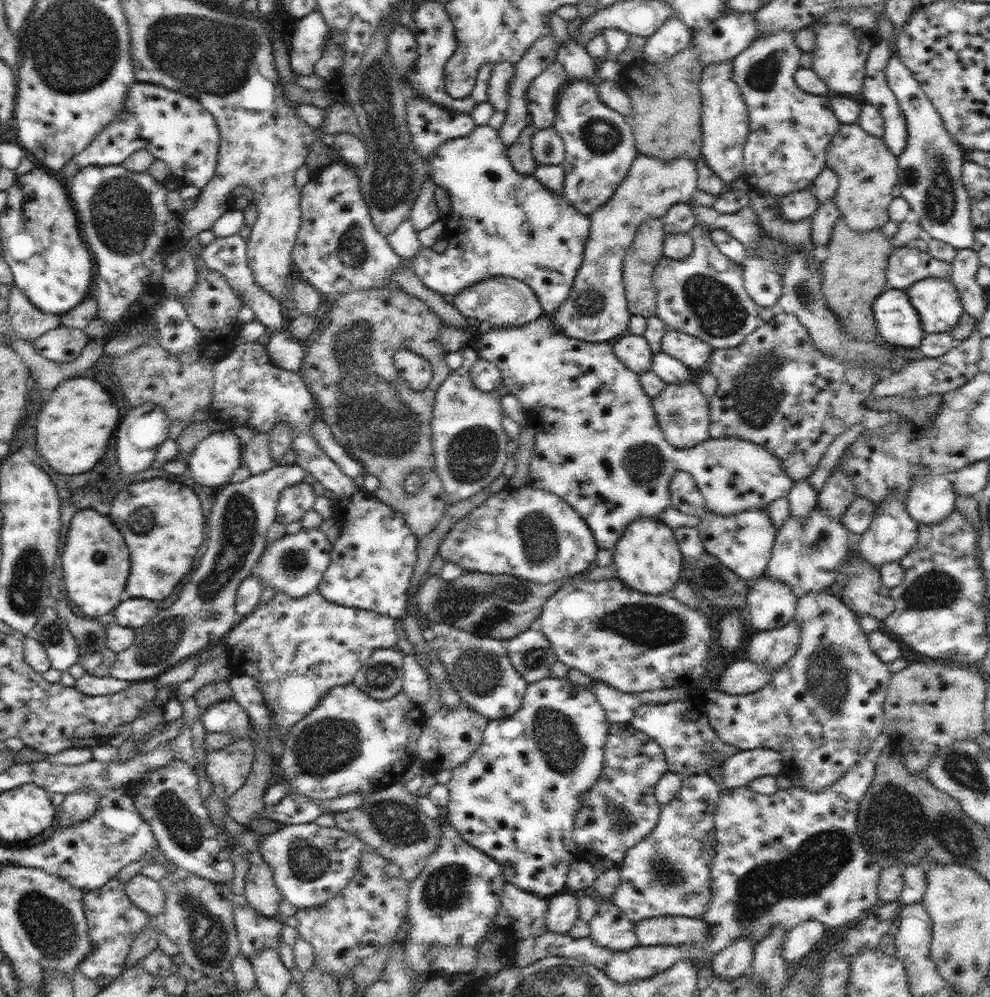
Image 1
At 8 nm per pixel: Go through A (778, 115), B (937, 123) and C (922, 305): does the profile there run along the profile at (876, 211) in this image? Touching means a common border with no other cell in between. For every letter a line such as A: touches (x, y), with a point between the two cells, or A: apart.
A: touches (829, 143)
B: touches (898, 169)
C: apart

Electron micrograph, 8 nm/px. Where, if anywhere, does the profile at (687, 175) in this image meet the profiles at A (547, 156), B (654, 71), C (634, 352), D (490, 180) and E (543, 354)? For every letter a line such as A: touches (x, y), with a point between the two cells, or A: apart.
A: apart
B: touches (665, 159)
C: touches (619, 337)
D: touches (577, 270)
E: touches (576, 337)

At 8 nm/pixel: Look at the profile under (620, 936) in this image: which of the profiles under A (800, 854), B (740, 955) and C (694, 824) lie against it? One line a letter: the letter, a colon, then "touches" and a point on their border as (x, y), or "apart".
A: touches (609, 948)
B: apart
C: touches (623, 911)

